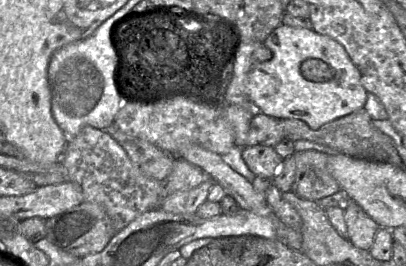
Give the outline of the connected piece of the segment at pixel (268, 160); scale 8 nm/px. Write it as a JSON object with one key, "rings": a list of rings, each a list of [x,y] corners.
{"rings":[[[265,145],[243,147],[242,157],[255,176],[268,179],[276,175],[284,162],[273,147]]]}

